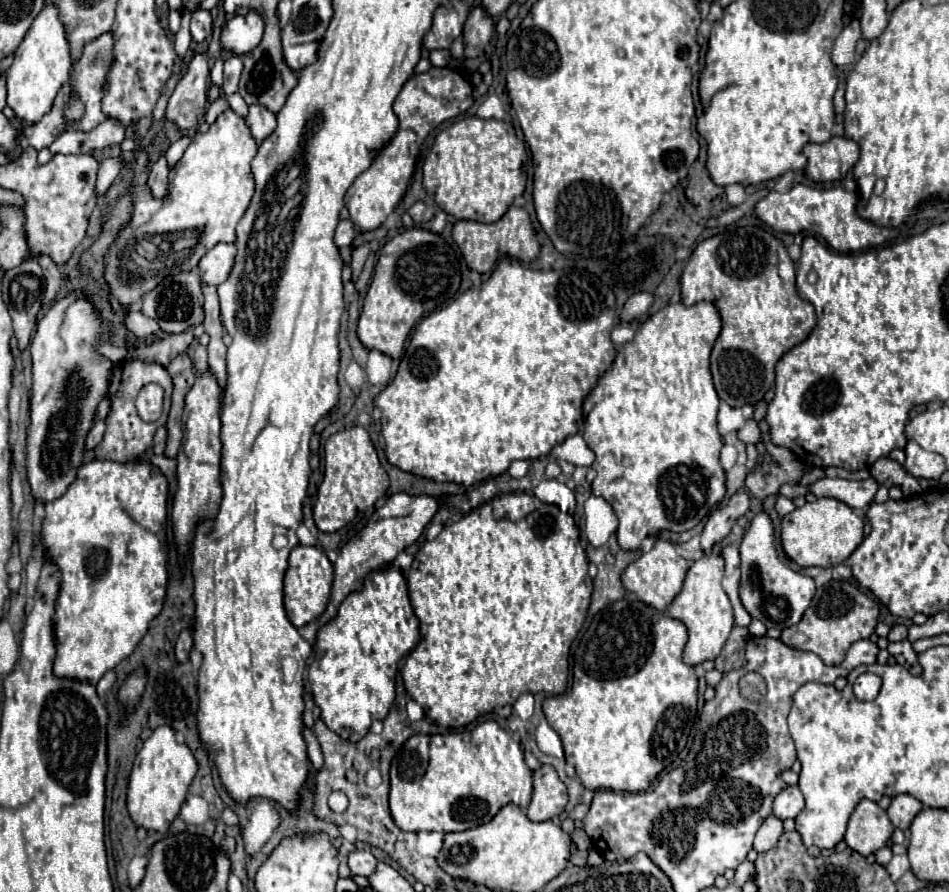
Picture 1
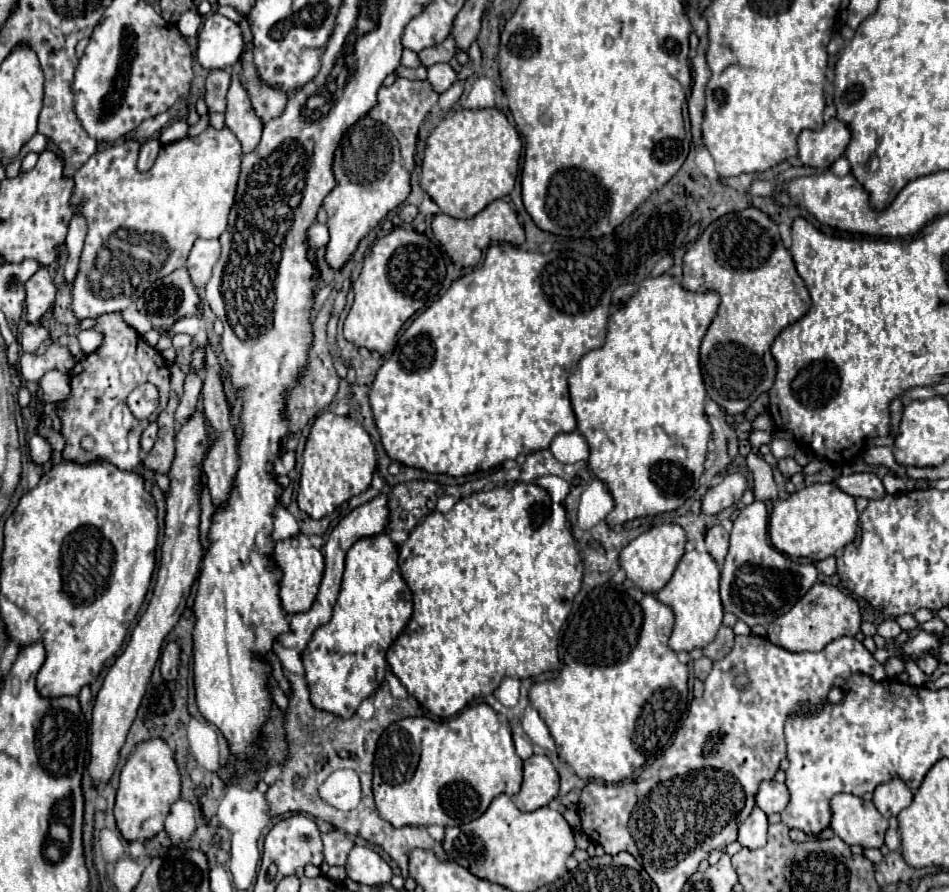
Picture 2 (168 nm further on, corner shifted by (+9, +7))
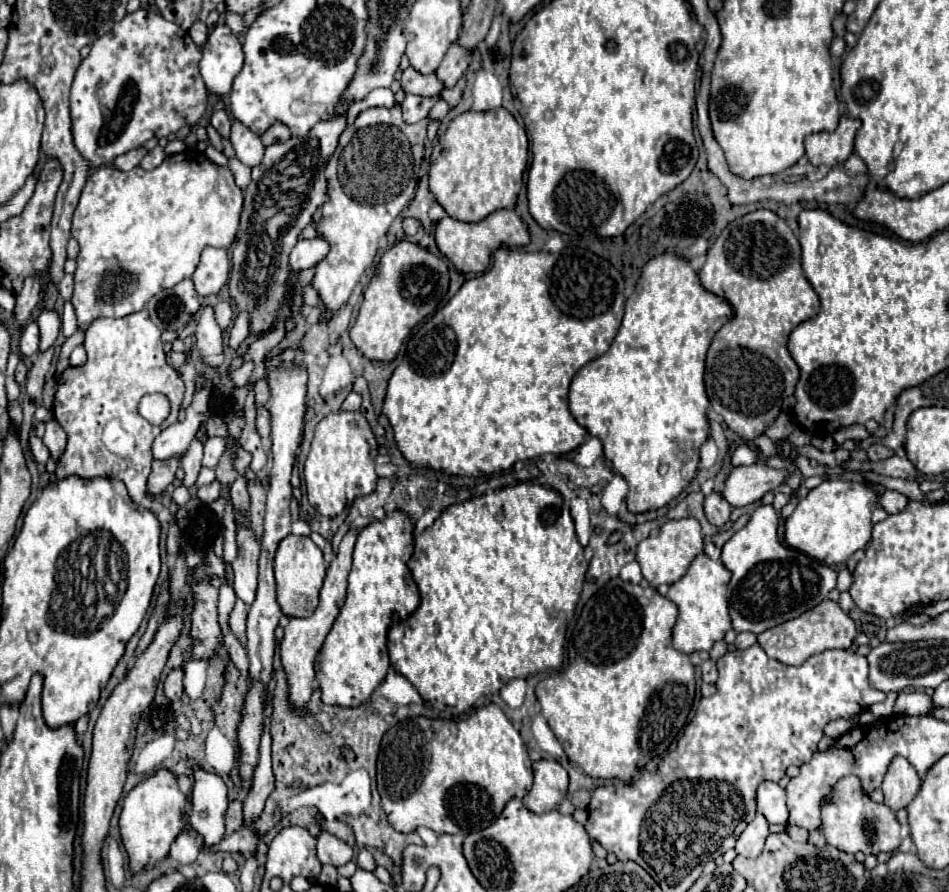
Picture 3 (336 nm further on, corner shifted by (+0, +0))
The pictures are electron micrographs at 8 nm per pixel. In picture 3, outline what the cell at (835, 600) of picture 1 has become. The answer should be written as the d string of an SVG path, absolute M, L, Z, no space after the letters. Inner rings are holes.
M825 599L811 611L805 611L797 619L791 619L787 623L781 623L779 627L771 627L757 635L759 647L771 657L785 665L801 665L811 655L823 653L827 649L849 649L853 645L857 631L853 619L841 611L841 607L835 601Z

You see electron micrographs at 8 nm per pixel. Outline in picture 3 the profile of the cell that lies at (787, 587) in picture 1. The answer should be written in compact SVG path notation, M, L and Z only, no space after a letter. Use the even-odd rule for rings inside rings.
M759 505L745 527L721 549L721 561L733 573L729 581L729 615L737 633L761 633L779 623L799 617L827 599L837 585L837 569L811 559L779 541L779 515L773 505Z

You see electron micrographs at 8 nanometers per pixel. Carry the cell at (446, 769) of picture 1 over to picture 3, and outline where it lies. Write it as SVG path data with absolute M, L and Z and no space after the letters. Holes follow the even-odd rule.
M489 703L463 719L407 717L391 727L381 741L377 761L377 789L387 819L397 831L409 833L419 825L425 825L435 833L465 837L495 823L509 799L523 799L529 793L533 783L533 763L519 731L511 725L499 705Z

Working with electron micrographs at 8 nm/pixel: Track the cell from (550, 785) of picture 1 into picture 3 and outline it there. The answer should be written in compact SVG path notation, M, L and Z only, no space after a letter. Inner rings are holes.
M539 759L533 763L533 785L531 785L531 791L527 795L527 801L523 799L523 803L527 805L529 811L533 813L547 813L547 811L553 811L557 809L557 805L561 803L561 799L565 797L567 793L567 785L569 785L569 779L567 779L567 771L553 759Z

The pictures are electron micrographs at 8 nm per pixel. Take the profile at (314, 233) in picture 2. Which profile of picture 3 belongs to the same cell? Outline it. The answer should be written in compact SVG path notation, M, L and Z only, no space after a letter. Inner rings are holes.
M309 239L309 241L297 241L297 245L289 253L289 269L291 273L305 271L309 267L315 267L321 259L325 259L329 247L325 239Z

